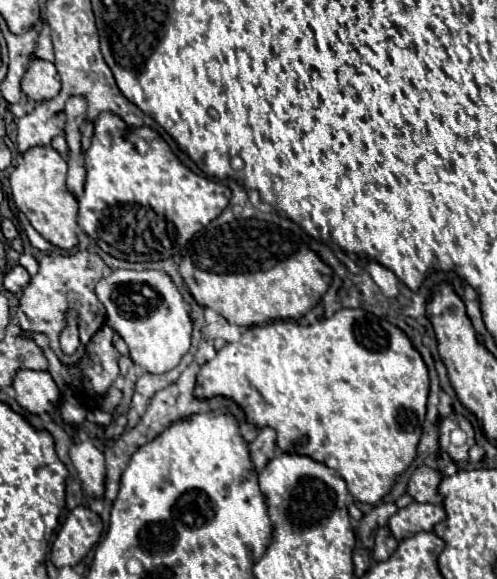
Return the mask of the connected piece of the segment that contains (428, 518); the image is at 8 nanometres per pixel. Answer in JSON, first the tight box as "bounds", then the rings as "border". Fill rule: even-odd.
{"bounds":[387,502,445,540],"border":[[[411,502],[409,506],[397,510],[389,522],[387,528],[391,530],[391,534],[397,540],[409,538],[421,530],[429,532],[435,524],[439,524],[445,518],[445,510],[443,506],[435,506],[435,504],[417,504]]]}

